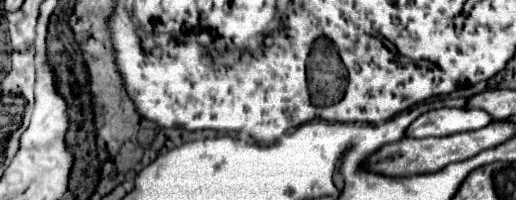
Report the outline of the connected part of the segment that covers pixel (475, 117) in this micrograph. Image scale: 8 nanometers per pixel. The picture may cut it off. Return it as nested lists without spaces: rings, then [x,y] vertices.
[[[440,108],[420,114],[408,128],[408,138],[426,138],[426,136],[448,136],[466,130],[478,130],[490,124],[492,118],[484,110],[466,110],[466,108]]]

